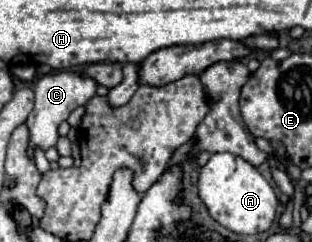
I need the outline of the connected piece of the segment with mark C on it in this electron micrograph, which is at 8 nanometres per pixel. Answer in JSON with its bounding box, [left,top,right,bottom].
[25,71,97,161]

